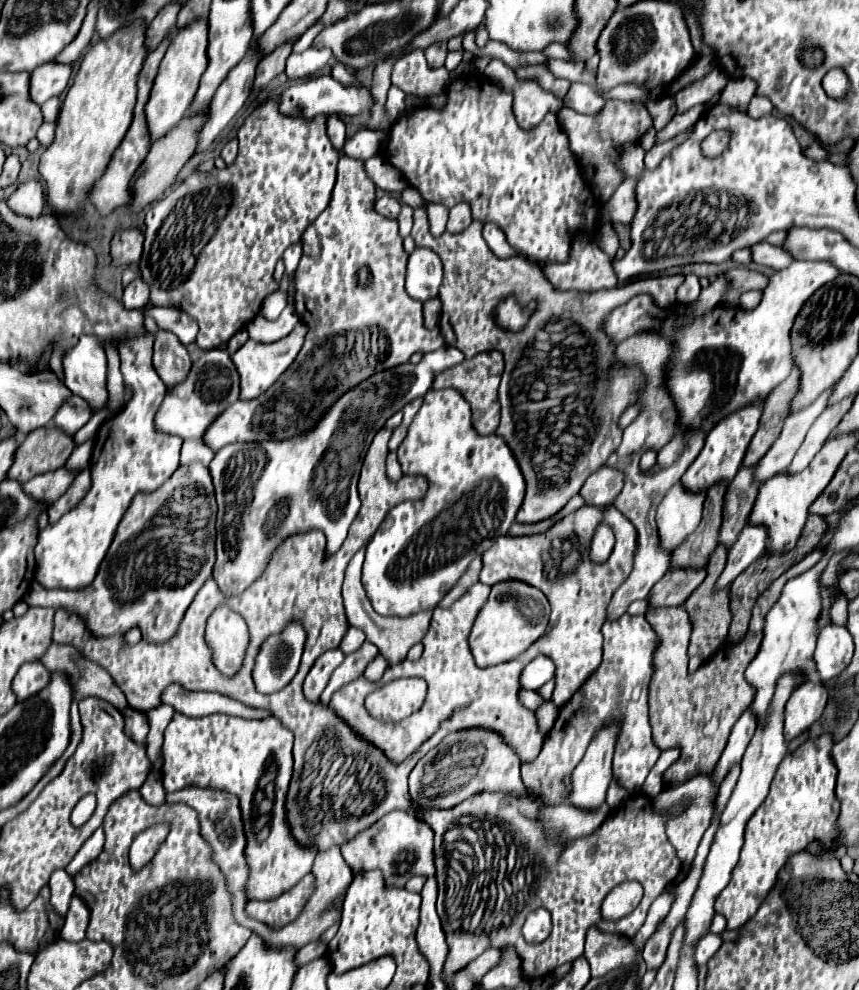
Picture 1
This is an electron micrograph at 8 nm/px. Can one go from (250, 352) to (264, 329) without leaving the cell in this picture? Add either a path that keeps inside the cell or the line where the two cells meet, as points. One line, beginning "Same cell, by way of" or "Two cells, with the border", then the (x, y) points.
Two cells, with the border (250, 338), (254, 342), (264, 344), (280, 341), (291, 333), (300, 320)

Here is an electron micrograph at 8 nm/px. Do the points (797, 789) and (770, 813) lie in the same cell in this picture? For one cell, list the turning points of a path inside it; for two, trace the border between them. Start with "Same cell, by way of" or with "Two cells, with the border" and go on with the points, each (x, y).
Same cell, by way of (784, 798)

